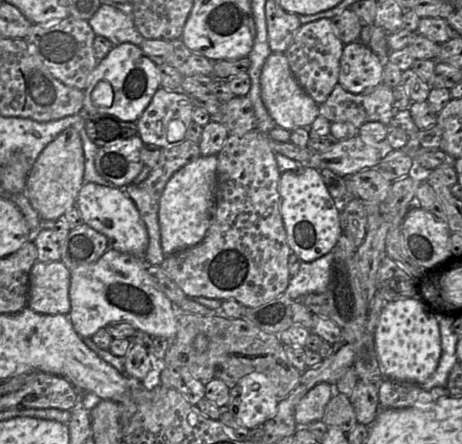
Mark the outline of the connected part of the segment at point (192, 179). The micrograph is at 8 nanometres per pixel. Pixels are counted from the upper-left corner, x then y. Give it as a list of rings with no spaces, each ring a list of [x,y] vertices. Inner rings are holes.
[[[200,156],[169,179],[159,203],[161,247],[165,256],[199,244],[205,237],[216,205],[218,156]]]

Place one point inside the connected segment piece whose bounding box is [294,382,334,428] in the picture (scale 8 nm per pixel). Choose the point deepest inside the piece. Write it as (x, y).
(310, 408)

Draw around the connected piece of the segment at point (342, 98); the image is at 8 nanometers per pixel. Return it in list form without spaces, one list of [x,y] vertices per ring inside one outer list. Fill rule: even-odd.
[[[337,83],[318,109],[319,115],[329,122],[349,123],[357,129],[374,121],[389,126],[398,112],[394,105],[394,91],[384,83],[363,94],[350,93]]]

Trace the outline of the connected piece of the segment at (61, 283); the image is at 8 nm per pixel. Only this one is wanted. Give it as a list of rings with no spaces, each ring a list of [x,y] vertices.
[[[36,261],[29,275],[27,307],[42,314],[68,315],[70,272],[62,261]]]

